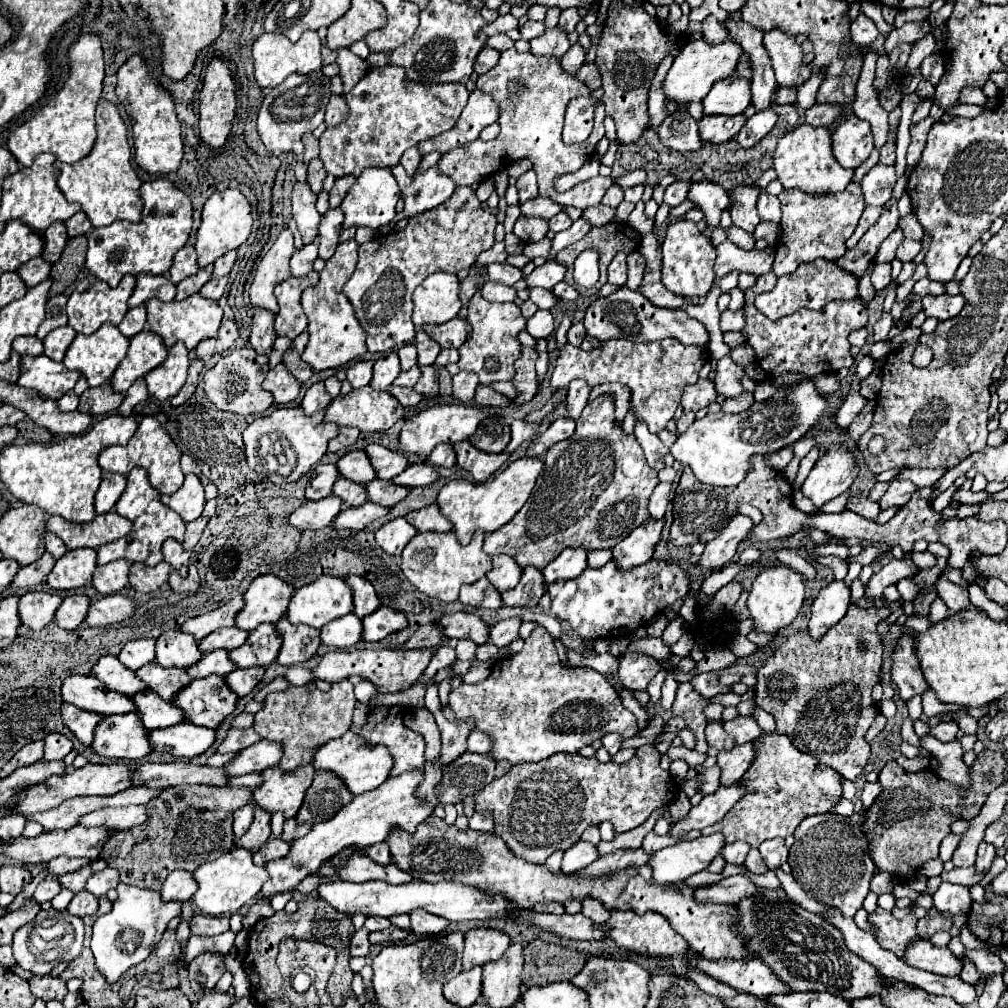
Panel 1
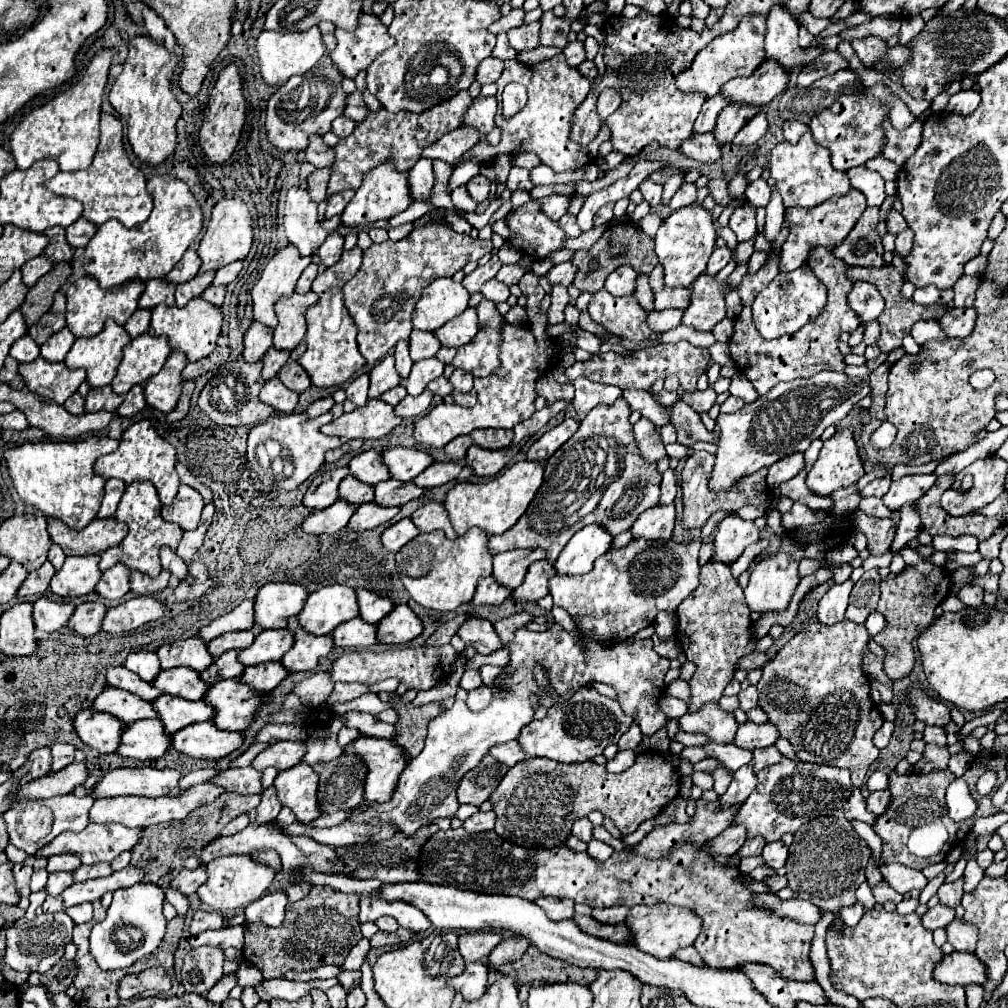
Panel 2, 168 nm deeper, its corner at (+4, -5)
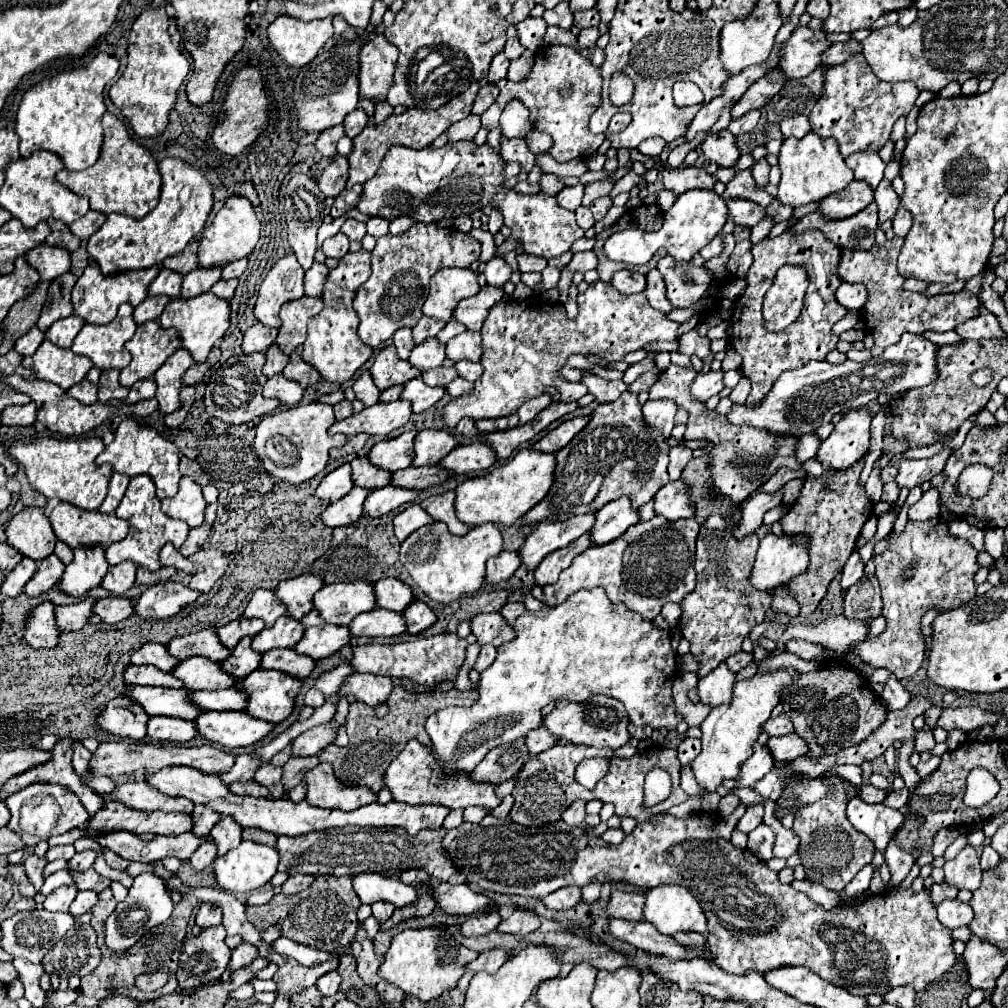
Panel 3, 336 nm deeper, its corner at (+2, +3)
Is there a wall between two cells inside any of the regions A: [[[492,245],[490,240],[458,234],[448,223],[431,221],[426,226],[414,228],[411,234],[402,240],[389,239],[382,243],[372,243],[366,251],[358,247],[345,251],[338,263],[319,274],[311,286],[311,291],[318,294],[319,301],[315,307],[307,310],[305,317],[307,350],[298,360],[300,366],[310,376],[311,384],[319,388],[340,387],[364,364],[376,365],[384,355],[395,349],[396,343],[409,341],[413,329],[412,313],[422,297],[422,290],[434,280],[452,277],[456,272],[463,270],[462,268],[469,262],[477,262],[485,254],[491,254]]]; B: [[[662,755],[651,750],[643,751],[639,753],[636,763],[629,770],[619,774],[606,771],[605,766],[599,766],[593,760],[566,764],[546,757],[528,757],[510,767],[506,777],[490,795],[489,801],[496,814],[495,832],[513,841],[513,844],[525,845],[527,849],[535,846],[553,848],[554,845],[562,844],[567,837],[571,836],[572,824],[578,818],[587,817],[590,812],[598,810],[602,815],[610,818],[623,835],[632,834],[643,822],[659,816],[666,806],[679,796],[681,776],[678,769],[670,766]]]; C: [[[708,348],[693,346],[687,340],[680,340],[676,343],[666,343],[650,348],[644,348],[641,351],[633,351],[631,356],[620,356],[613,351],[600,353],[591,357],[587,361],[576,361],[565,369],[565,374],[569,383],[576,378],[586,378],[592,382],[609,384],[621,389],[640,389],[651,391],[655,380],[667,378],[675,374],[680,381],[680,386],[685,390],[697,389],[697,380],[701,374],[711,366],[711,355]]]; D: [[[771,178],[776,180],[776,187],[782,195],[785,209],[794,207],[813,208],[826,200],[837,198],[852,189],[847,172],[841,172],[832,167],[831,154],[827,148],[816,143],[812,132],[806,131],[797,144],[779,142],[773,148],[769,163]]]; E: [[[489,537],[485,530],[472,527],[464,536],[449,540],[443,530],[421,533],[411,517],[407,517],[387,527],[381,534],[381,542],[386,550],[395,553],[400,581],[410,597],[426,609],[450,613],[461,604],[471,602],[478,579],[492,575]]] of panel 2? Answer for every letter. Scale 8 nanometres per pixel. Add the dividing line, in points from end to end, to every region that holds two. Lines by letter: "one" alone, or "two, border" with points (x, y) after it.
A: two, border (363, 251), (360, 267), (342, 287), (342, 299), (356, 326), (358, 351), (367, 362)
B: one
C: one
D: one
E: two, border (420, 533), (410, 539), (395, 553)

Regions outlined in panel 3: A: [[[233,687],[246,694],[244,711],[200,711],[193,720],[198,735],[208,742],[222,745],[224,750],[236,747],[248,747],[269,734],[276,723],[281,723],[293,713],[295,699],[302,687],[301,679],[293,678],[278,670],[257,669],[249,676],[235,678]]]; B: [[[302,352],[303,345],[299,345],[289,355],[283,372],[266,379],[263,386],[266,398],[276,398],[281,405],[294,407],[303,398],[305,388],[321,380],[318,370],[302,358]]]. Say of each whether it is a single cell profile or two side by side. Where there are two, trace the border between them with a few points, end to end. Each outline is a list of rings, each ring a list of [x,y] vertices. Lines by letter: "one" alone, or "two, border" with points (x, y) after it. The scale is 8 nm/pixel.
A: two, border (243, 711), (253, 717), (274, 724)
B: two, border (281, 374), (293, 380), (305, 387)

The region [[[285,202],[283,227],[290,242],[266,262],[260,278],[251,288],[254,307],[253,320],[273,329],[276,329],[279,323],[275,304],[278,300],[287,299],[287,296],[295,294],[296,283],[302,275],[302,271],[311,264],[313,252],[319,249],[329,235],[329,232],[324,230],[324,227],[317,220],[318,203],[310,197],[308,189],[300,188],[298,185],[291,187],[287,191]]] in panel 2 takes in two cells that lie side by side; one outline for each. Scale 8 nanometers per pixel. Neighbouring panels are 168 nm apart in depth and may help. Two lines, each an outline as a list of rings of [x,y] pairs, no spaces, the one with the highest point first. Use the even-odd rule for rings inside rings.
[[[298,185],[287,191],[285,202],[285,235],[289,243],[298,248],[300,256],[310,256],[329,235],[317,220],[318,203],[310,197],[308,189]]]
[[[288,244],[266,262],[260,278],[253,288],[253,320],[269,328],[278,327],[275,304],[295,294],[295,287],[302,271],[312,262],[312,256],[300,256],[298,248]]]

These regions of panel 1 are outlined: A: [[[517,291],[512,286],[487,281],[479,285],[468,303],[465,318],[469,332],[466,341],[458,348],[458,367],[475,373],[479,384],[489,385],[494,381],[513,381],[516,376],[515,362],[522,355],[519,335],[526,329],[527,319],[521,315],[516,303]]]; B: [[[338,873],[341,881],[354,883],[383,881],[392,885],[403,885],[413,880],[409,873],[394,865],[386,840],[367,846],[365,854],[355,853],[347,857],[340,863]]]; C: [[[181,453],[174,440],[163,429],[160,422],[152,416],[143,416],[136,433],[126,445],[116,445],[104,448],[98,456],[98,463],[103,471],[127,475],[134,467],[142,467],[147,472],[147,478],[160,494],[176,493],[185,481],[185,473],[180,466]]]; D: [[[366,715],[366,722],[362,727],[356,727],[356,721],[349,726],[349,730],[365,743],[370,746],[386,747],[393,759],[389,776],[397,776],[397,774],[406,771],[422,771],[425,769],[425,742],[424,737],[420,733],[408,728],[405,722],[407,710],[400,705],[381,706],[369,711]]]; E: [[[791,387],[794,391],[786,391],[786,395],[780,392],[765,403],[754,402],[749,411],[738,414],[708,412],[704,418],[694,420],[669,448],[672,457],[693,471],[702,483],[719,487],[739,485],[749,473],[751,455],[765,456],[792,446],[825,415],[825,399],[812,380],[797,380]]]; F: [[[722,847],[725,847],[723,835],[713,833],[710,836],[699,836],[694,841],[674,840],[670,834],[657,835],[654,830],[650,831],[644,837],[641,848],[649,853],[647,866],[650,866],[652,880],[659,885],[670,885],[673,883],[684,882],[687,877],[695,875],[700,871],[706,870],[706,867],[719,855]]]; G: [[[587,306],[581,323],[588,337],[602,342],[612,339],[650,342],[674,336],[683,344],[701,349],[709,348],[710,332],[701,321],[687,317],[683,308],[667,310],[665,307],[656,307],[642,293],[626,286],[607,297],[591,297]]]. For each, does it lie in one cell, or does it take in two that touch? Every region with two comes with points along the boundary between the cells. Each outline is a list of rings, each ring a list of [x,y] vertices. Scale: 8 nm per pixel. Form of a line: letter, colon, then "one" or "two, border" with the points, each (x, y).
A: two, border (480, 285), (480, 294), (487, 300), (515, 302)
B: two, border (365, 855), (379, 865), (392, 862)
C: one
D: one
E: one
F: two, border (677, 842), (653, 850), (649, 854)
G: one

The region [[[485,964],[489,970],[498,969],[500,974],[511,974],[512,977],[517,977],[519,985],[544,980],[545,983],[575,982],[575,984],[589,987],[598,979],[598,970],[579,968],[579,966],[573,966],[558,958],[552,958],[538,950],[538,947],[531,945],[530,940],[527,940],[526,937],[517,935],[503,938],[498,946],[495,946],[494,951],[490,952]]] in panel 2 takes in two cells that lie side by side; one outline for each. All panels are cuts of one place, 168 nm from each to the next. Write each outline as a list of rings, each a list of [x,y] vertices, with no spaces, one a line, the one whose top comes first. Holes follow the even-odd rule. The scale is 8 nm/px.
[[[512,935],[511,937],[503,938],[498,946],[495,946],[494,951],[490,952],[485,964],[489,970],[511,964],[515,960],[520,960],[529,945],[531,945],[530,940],[523,936]]]
[[[529,945],[520,960],[497,969],[500,974],[517,977],[519,985],[544,980],[545,983],[575,982],[589,987],[598,979],[598,970],[579,968],[558,958],[552,958],[533,945]]]

